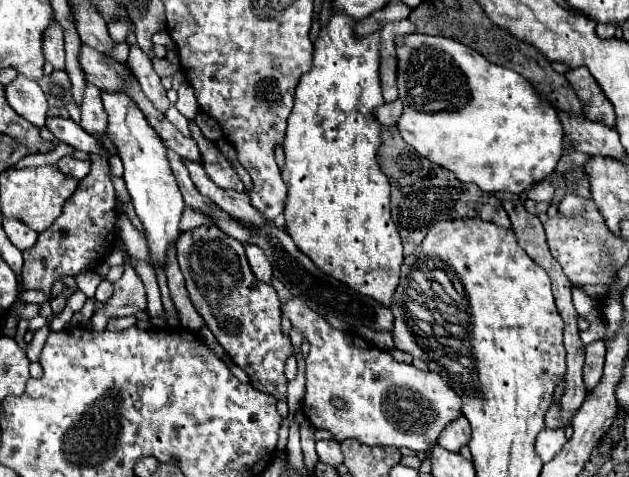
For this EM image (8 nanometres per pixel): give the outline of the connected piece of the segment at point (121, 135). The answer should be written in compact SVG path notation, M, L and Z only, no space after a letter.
M102 90L102 104L108 114L108 132L106 136L114 144L118 156L124 162L124 182L130 192L136 214L140 216L146 228L146 240L150 246L150 264L164 264L166 248L176 242L180 236L180 218L184 210L184 200L178 190L176 178L168 164L166 146L158 132L148 124L146 116L138 108L138 104L126 92L106 92Z

